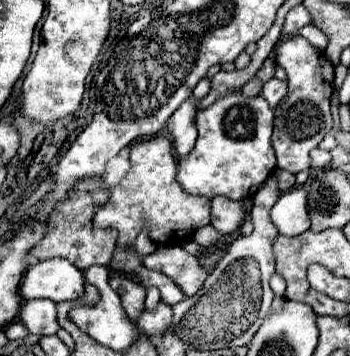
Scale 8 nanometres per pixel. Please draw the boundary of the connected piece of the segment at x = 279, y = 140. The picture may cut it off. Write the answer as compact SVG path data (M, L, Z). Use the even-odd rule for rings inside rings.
M289 37L281 41L275 49L275 61L287 71L289 93L275 109L275 131L273 131L273 149L277 155L277 167L289 173L309 171L311 157L309 151L315 149L321 139L331 131L333 117L329 99L333 93L333 65L325 59L321 51L311 47L311 43L301 37Z

